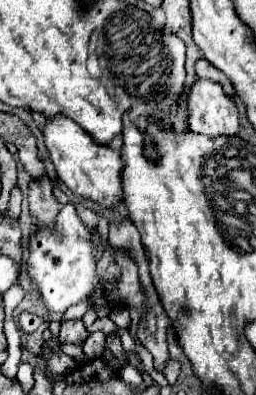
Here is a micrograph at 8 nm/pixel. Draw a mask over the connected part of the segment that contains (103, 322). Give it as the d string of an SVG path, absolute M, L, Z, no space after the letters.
M103 317L102 319L98 318L94 324L87 328L89 334L92 334L98 330L104 330L105 334L109 334L119 329L109 317Z

